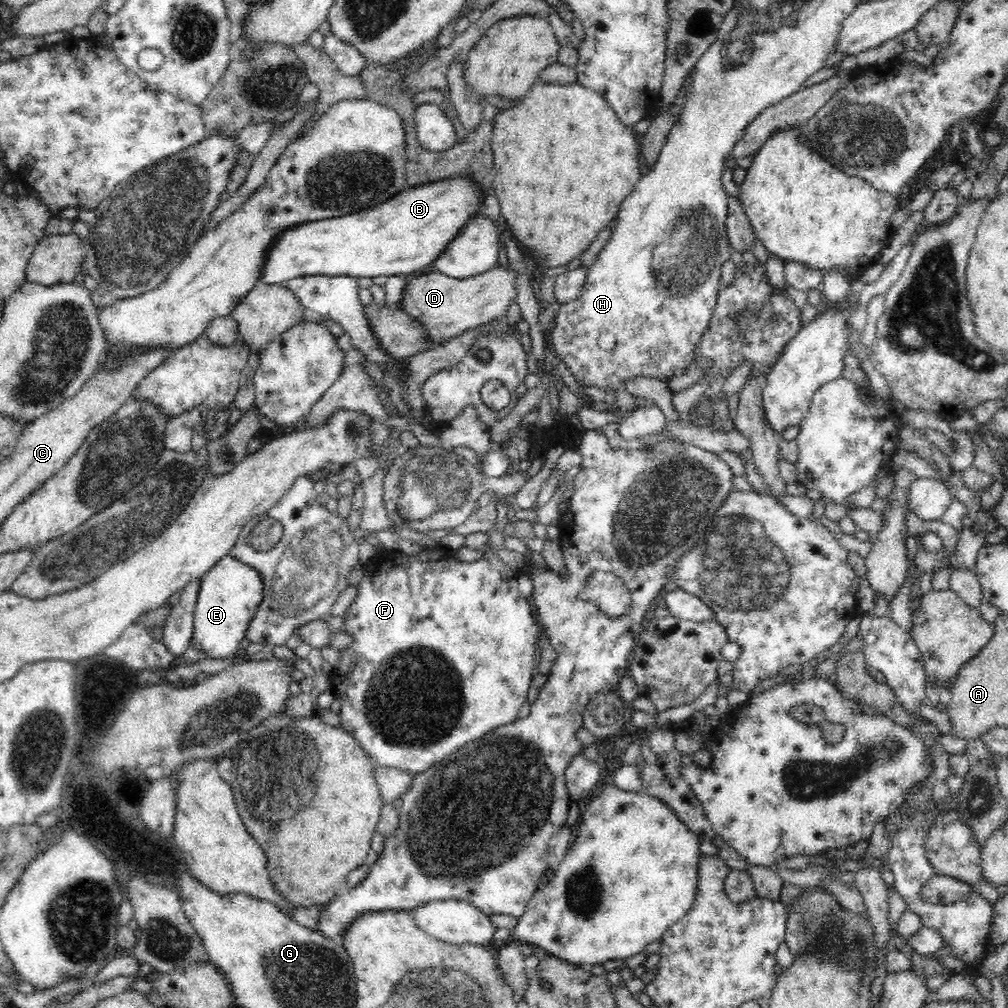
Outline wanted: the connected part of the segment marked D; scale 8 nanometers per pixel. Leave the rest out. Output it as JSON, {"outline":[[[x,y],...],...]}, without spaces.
{"outline":[[[496,264],[492,270],[470,278],[450,278],[437,271],[413,278],[404,289],[399,307],[423,326],[433,344],[445,342],[482,324],[506,315],[516,297],[517,273],[509,266]]]}

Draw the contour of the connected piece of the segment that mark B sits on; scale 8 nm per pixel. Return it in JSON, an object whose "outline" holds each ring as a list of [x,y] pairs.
{"outline":[[[470,177],[405,188],[382,204],[354,214],[322,218],[286,230],[272,242],[258,283],[283,284],[301,276],[368,277],[412,274],[432,266],[468,220],[482,213],[484,189]]]}

